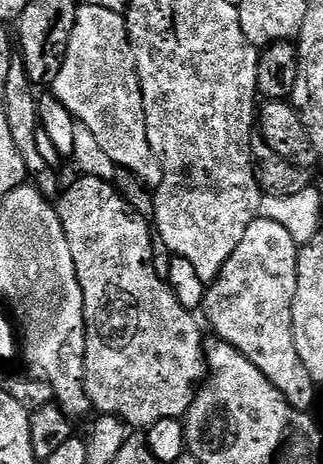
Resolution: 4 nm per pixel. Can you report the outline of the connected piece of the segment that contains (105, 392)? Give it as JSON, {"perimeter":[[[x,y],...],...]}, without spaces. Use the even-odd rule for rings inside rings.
{"perimeter":[[[79,175],[77,179],[72,181],[67,188],[65,185],[61,189],[60,195],[56,200],[56,207],[60,218],[60,226],[64,230],[64,238],[68,238],[68,250],[72,250],[72,262],[74,263],[76,278],[84,298],[86,357],[84,358],[84,370],[82,371],[82,385],[86,391],[86,396],[90,400],[90,407],[95,413],[103,416],[120,417],[127,426],[134,430],[145,430],[150,425],[160,422],[164,418],[176,420],[185,417],[186,412],[190,409],[190,403],[194,400],[196,385],[204,376],[203,325],[200,323],[197,315],[192,314],[190,310],[185,309],[180,304],[169,283],[161,275],[158,277],[158,272],[154,269],[154,248],[150,245],[150,236],[152,240],[151,225],[127,204],[126,197],[114,187],[111,181],[84,175]]]}

